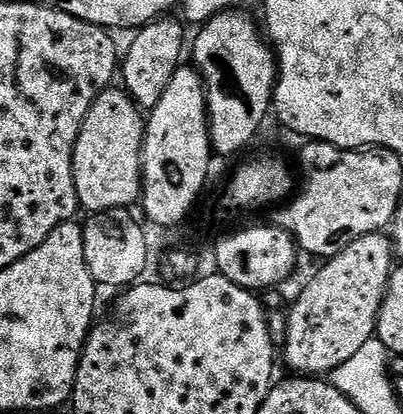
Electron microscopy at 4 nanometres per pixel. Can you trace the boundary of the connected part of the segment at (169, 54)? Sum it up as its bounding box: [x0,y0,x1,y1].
[119,16,187,112]

